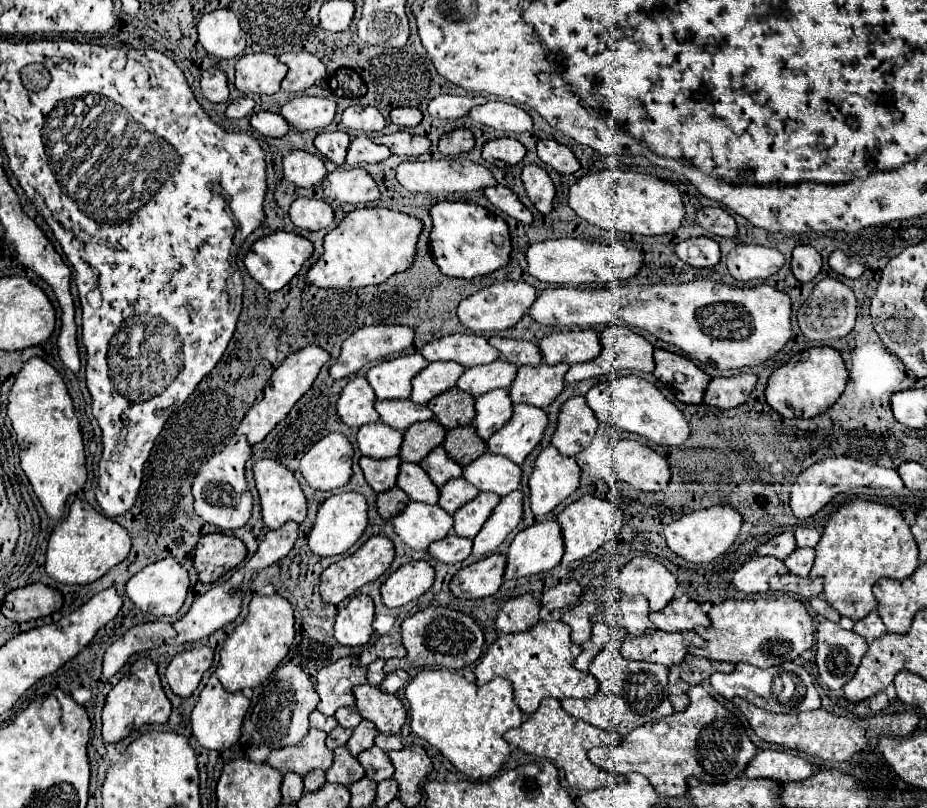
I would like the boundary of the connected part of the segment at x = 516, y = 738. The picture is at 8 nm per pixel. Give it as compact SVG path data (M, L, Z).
M544 698L544 702L540 702L538 710L526 722L522 722L518 728L508 730L504 734L504 738L512 746L516 746L516 748L520 748L520 750L524 750L528 754L544 756L544 758L550 758L552 762L556 762L560 768L564 768L568 784L572 788L576 788L578 792L596 790L596 788L604 786L608 782L608 778L610 778L610 774L606 770L600 770L598 766L594 766L588 760L588 756L586 756L588 750L596 748L596 746L618 744L620 742L618 734L594 728L592 724L586 724L586 722L576 720L574 716L566 714L562 704L560 704L560 700L556 700L556 698Z

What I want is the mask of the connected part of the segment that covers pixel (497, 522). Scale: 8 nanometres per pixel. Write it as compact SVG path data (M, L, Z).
M516 490L500 498L496 510L492 512L492 518L488 518L480 534L476 534L472 554L482 558L496 552L496 548L520 524L520 520L522 520L522 492Z

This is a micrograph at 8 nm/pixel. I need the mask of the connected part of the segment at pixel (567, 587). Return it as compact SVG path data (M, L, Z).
M570 580L566 584L558 584L552 586L550 590L546 590L542 594L542 606L546 606L548 610L560 610L566 606L572 606L580 600L582 596L582 586L576 580Z

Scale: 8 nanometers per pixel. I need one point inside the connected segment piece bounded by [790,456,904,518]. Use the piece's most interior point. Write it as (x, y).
(815, 486)

